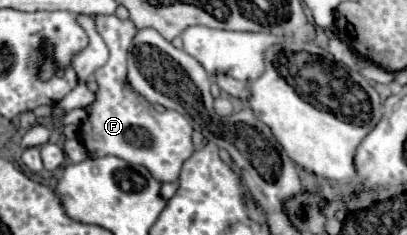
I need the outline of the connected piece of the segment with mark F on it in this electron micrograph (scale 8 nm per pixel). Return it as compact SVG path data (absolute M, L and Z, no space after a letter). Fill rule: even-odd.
M96 16L96 28L110 48L108 62L96 70L94 78L98 82L96 100L90 106L88 118L80 128L80 136L88 138L84 142L88 156L118 156L130 164L146 166L158 182L176 182L184 160L194 152L192 146L192 126L176 110L156 112L150 104L142 100L140 94L126 80L126 54L128 44L136 34L136 26L130 20L120 20L112 16Z

